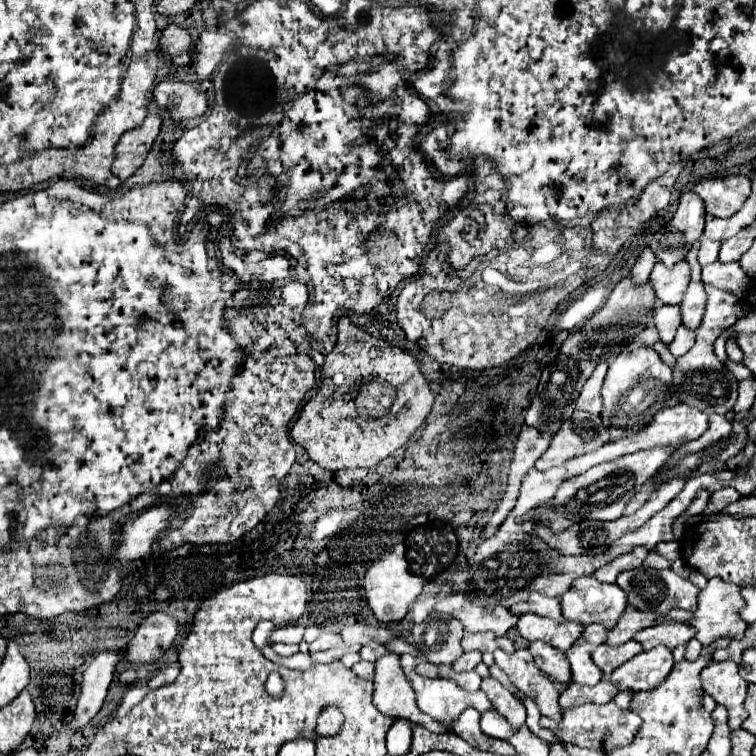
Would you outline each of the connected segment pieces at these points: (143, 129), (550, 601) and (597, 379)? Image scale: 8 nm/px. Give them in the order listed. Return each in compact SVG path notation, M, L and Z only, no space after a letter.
M149 114L141 126L127 130L117 144L117 160L113 162L113 170L121 180L127 180L147 158L153 140L157 138L161 128L161 116Z
M531 592L529 594L529 602L523 604L515 604L509 608L511 614L525 614L525 612L535 612L541 616L549 616L553 620L565 620L561 610L559 610L559 600L557 598L549 598L549 596L541 596L539 592Z
M599 362L597 368L593 370L591 378L585 382L577 402L575 402L576 410L586 411L590 414L600 415L602 411L602 399L601 399L601 384L603 384L603 378L605 378L605 372L607 372L607 362Z

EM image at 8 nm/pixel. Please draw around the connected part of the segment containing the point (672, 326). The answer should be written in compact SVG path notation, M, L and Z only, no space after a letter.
M661 306L655 310L655 326L659 330L659 338L663 344L671 344L677 328L681 326L679 308L677 306Z

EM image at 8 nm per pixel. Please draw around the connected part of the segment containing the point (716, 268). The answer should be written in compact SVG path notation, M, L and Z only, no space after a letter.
M713 262L713 264L703 266L701 282L719 286L723 290L727 290L727 288L735 290L735 294L739 294L739 298L743 298L743 294L751 286L751 278L741 270L741 266L737 262L727 262L727 264Z

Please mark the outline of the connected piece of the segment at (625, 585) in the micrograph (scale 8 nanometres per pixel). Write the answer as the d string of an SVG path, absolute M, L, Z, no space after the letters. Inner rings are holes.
M647 568L647 580L643 582L643 586L641 586L637 570L625 570L625 572L621 572L617 576L617 586L627 592L629 604L635 606L637 610L667 612L671 608L683 608L683 610L691 610L693 612L695 606L697 606L697 592L699 592L699 588L691 580L685 580L679 574L675 574L671 568L667 568L667 570Z

